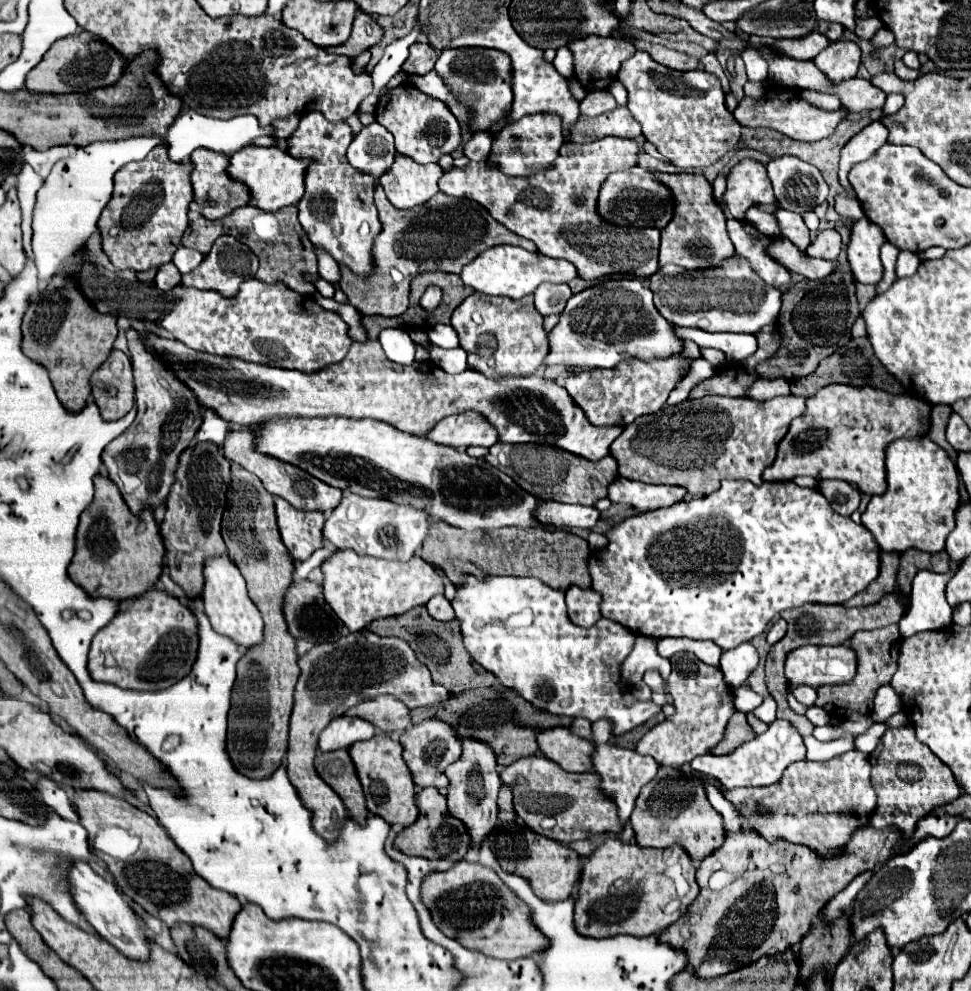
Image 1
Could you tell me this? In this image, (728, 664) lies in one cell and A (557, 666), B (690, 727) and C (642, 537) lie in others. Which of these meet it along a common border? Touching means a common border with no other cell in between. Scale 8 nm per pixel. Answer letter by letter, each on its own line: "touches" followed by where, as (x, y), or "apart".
A: apart
B: touches (724, 679)
C: touches (737, 646)

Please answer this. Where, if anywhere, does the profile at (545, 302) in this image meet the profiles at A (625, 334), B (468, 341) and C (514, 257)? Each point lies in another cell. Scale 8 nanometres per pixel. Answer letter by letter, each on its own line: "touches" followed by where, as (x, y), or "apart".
A: touches (565, 304)
B: touches (535, 306)
C: touches (550, 282)

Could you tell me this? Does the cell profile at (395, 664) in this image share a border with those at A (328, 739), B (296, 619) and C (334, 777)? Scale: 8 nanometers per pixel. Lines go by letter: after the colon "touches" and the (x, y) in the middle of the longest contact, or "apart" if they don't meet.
A: touches (324, 727)
B: touches (328, 641)
C: touches (329, 785)

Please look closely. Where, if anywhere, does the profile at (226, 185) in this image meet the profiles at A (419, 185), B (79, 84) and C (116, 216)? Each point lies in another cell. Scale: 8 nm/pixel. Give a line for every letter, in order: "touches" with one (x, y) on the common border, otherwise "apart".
A: apart
B: apart
C: touches (191, 184)

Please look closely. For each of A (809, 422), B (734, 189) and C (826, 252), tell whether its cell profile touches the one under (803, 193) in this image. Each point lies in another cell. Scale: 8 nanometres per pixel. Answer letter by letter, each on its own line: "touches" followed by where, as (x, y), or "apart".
A: apart
B: touches (772, 187)
C: apart

